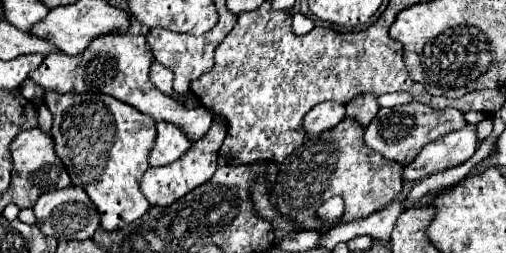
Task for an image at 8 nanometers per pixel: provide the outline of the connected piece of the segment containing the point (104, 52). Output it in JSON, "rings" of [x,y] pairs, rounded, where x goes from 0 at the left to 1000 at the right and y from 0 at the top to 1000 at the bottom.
{"rings":[[[263,83],[251,130],[227,130],[227,138],[208,138],[188,154],[168,209],[160,217],[132,217],[132,209],[101,209],[89,225],[77,273],[69,273],[57,304],[81,336],[85,352],[105,352],[113,368],[208,368],[219,375],[243,407],[263,415],[279,447],[302,462],[306,478],[334,478],[366,518],[374,549],[389,557],[401,542],[421,478],[421,455],[405,423],[389,431],[366,431],[358,407],[338,391],[334,375],[318,368],[298,320],[294,320],[294,257],[302,241],[302,217],[291,186],[291,154],[279,130],[279,91]]]}

